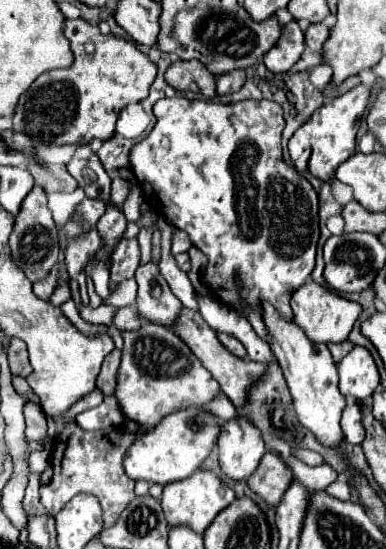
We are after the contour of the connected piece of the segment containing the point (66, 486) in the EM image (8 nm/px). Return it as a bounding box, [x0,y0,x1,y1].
[40,424,140,526]

